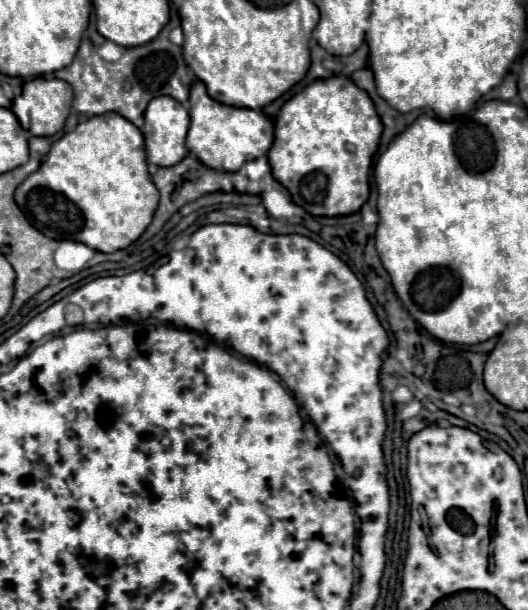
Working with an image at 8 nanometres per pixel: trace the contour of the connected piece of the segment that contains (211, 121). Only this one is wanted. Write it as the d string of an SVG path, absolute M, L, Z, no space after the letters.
M196 81L192 85L188 102L190 129L186 147L189 154L196 155L206 167L216 171L238 171L246 161L268 153L270 143L274 141L274 123L261 110L218 103L206 93L206 85L202 81Z

